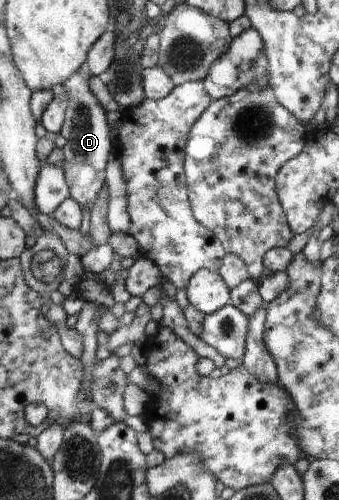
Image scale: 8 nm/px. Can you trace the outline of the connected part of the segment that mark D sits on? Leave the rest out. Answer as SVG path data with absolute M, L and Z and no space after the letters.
M83 71L75 74L64 86L69 93L69 100L60 134L67 139L62 149L65 160L61 168L69 187L69 197L77 201L81 209L84 207L90 210L97 203L104 188L104 169L112 143L106 113L90 91L89 78L88 71Z

